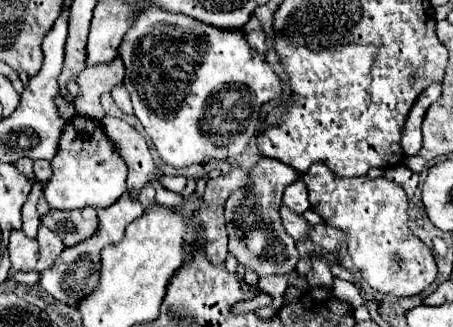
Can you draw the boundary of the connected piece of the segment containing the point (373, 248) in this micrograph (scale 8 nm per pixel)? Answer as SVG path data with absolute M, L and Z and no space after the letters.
M313 164L301 178L307 184L311 210L317 212L325 224L331 224L345 234L347 252L349 252L355 268L359 270L365 286L369 286L371 290L381 292L381 294L403 298L403 296L421 294L435 282L435 278L437 278L435 258L433 258L431 250L411 232L411 228L407 224L409 222L409 214L407 214L409 200L407 200L405 190L397 182L393 182L385 176L379 176L375 180L369 176L341 178L335 172L331 172L325 164Z

